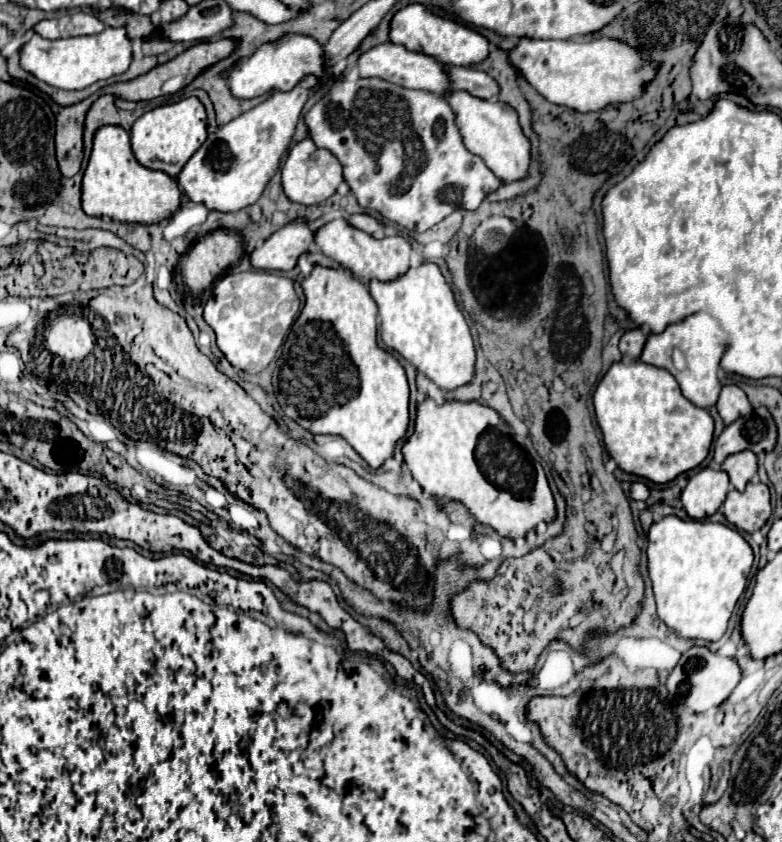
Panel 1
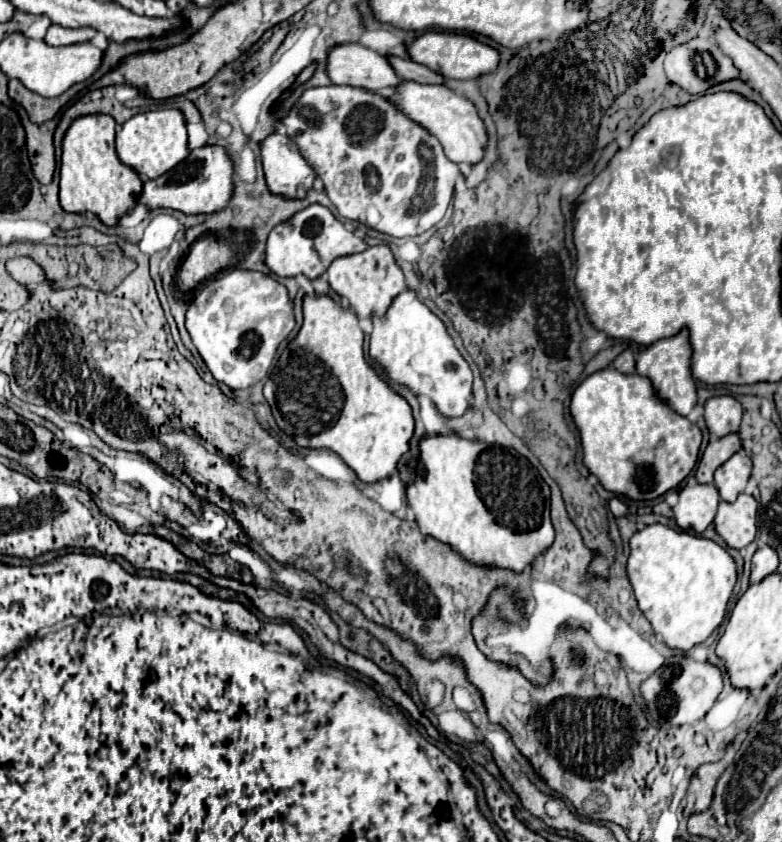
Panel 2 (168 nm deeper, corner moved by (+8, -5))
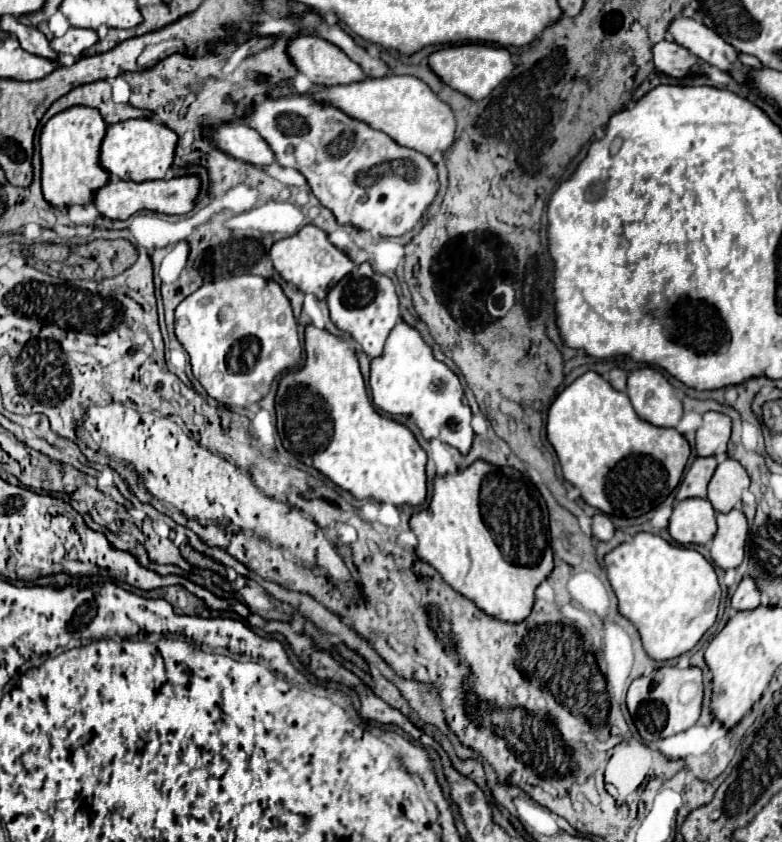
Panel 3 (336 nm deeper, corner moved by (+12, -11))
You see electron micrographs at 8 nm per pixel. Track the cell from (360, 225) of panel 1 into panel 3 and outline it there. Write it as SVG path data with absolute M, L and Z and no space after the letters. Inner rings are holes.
M307 225L299 233L277 241L271 247L271 261L275 271L285 281L293 283L303 293L313 293L317 299L323 301L327 299L327 291L331 291L331 287L335 287L335 283L339 283L339 279L349 275L351 269L355 267L351 259L345 253L341 253L337 247L333 247L327 235L315 225Z

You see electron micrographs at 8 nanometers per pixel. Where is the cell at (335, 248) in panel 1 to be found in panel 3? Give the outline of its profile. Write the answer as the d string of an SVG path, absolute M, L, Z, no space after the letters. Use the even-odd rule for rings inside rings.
M369 263L355 267L347 277L343 277L329 293L327 305L331 311L331 321L335 327L351 335L371 359L383 353L383 345L395 323L399 321L399 297L395 285L389 277L377 275Z

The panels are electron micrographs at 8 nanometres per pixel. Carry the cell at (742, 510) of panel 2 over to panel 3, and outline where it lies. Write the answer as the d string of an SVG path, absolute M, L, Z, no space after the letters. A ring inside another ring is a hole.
M733 509L729 513L717 513L717 533L711 543L711 561L723 571L735 569L743 561L747 519L743 511Z

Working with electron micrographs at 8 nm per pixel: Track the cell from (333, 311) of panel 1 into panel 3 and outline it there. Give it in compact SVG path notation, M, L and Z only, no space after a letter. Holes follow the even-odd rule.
M309 325L305 329L305 351L305 367L283 375L277 389L277 429L283 447L293 453L295 459L315 467L337 487L349 491L355 499L373 499L379 503L405 507L423 505L427 499L427 455L405 425L379 415L371 405L357 357L347 341Z

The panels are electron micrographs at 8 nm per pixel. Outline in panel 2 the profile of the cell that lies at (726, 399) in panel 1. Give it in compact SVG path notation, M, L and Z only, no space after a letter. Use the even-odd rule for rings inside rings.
M719 395L711 397L705 403L705 421L707 429L711 431L713 437L723 437L731 431L739 429L741 423L741 405L735 397L731 395Z

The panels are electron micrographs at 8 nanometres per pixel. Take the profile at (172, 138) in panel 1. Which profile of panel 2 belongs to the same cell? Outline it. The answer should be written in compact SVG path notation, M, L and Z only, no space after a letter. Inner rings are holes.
M159 109L131 117L117 131L117 155L119 159L135 169L143 179L155 179L173 169L189 155L187 145L187 121L181 109Z

